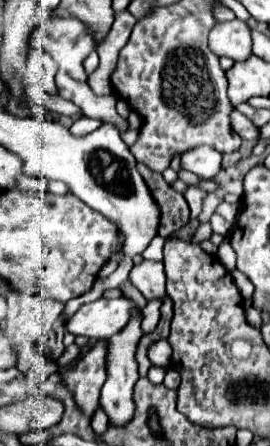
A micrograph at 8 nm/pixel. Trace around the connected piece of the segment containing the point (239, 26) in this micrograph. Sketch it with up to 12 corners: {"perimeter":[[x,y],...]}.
{"perimeter":[[241,20],[217,24],[209,48],[217,56],[247,60],[251,32]]}

